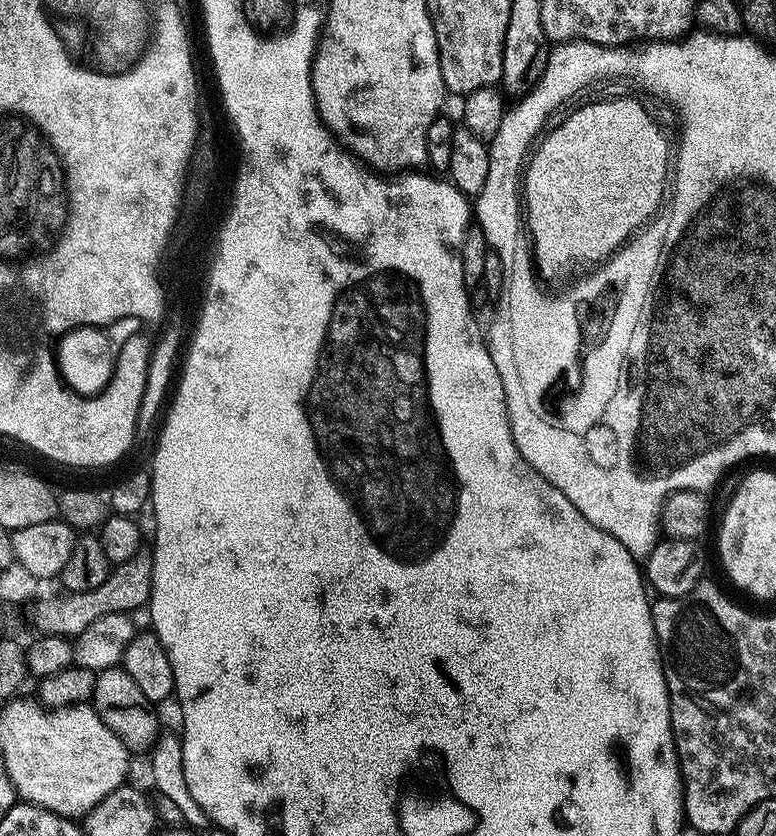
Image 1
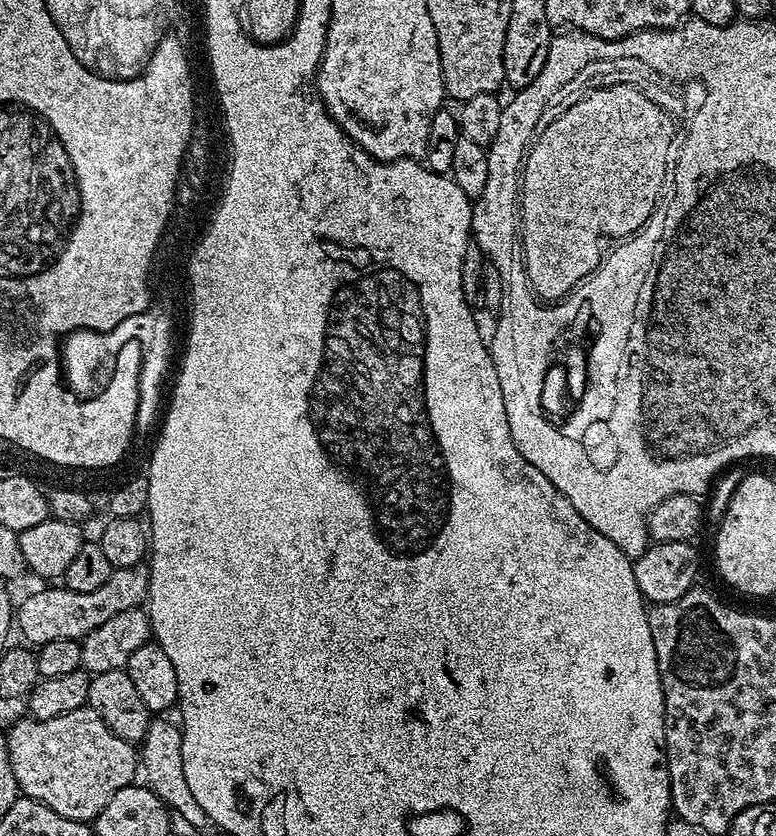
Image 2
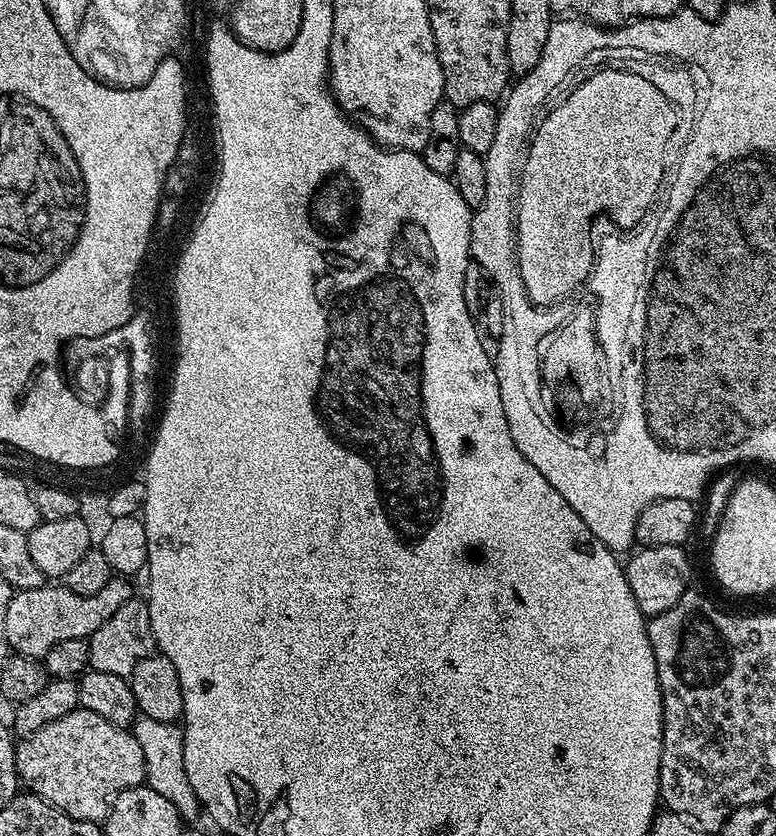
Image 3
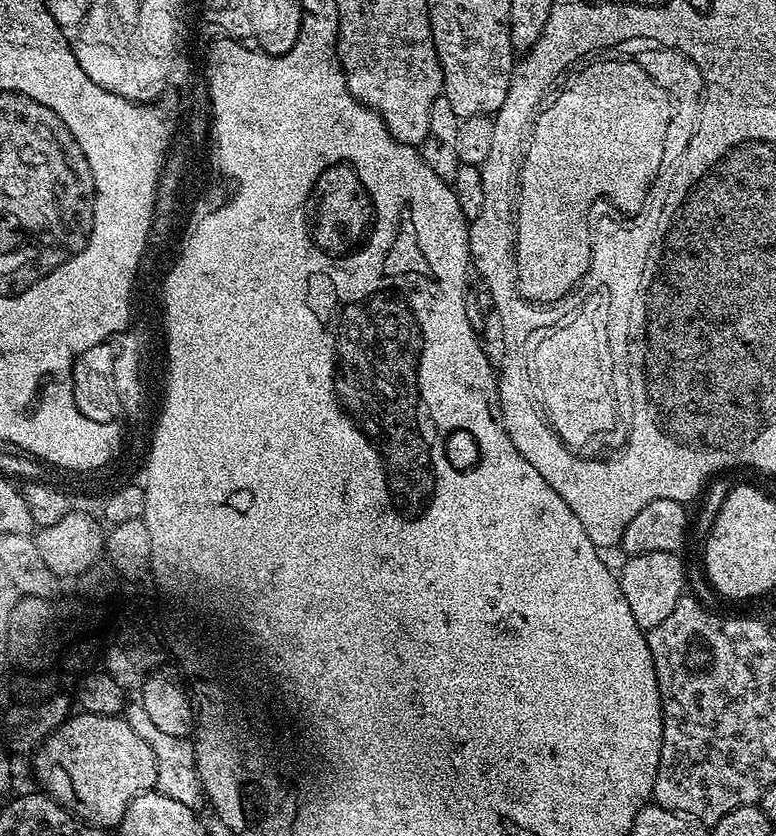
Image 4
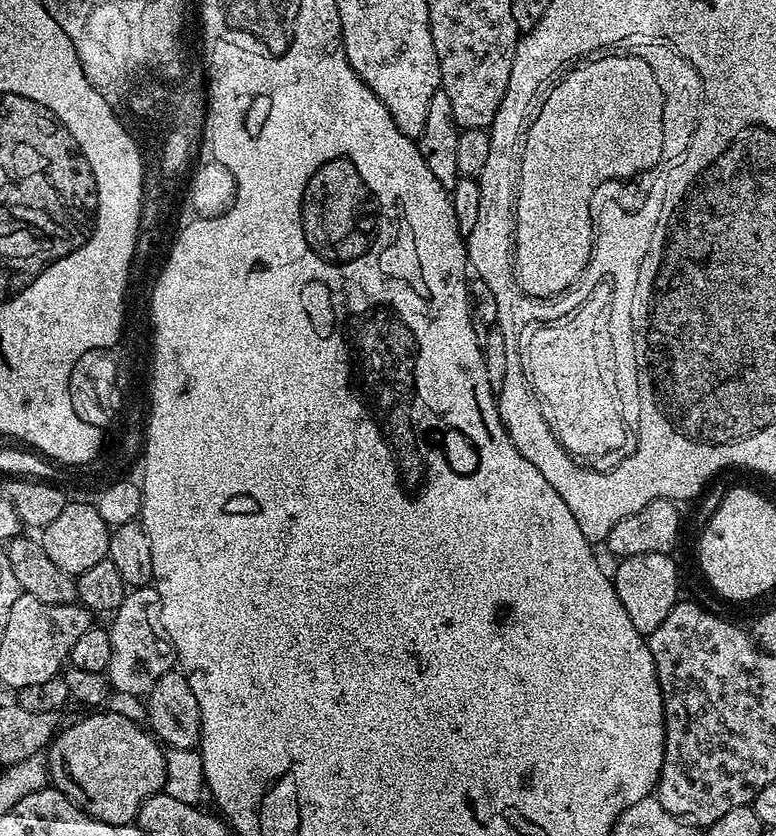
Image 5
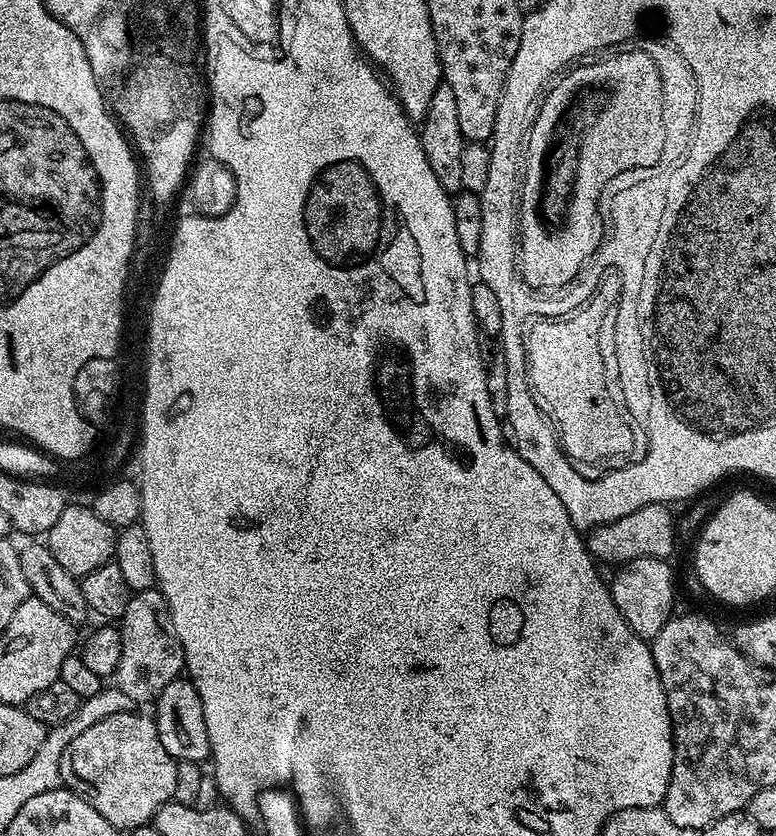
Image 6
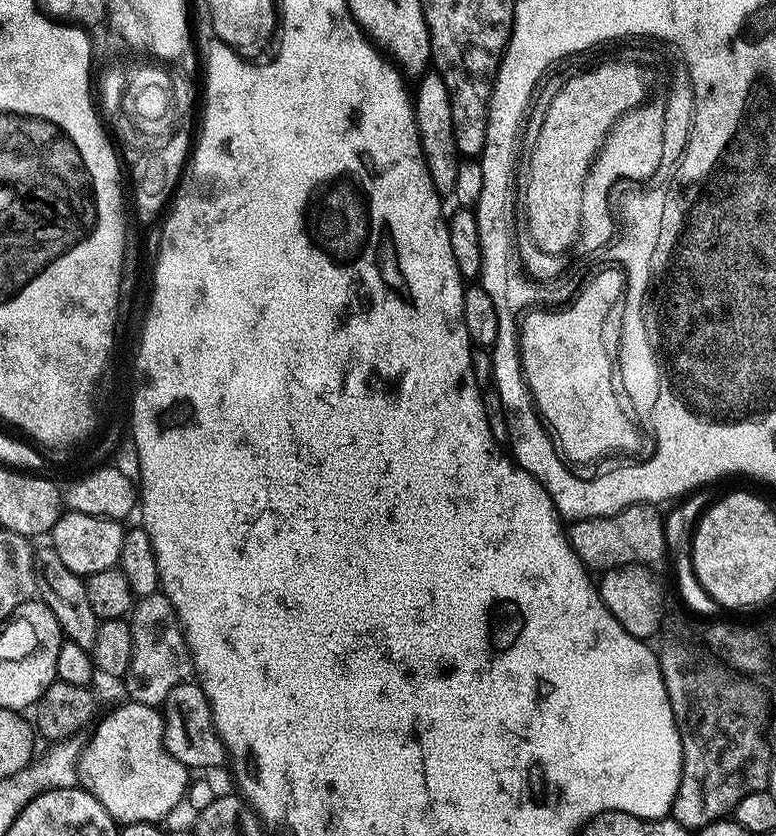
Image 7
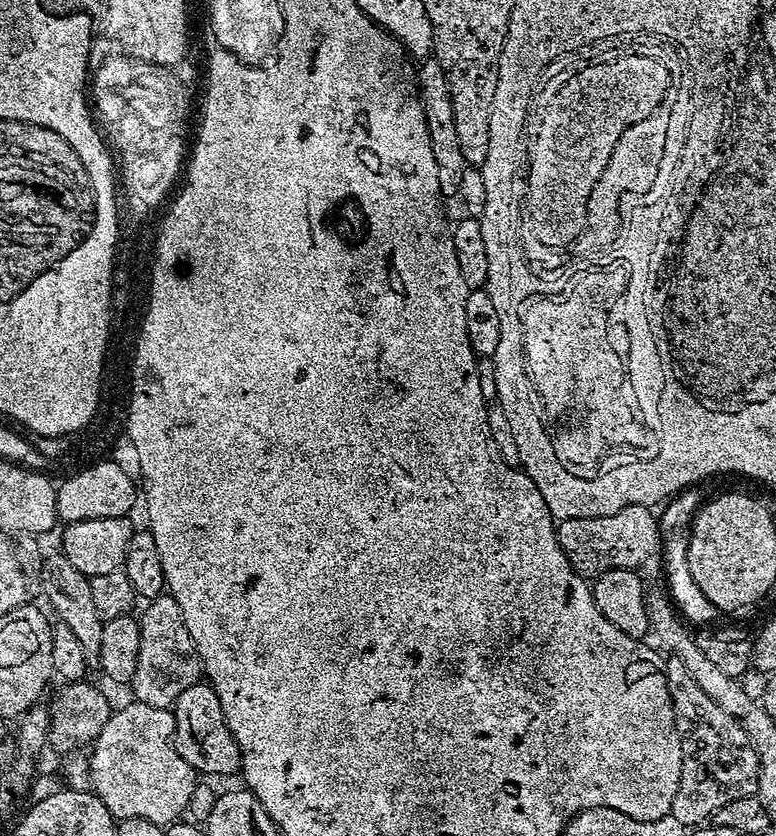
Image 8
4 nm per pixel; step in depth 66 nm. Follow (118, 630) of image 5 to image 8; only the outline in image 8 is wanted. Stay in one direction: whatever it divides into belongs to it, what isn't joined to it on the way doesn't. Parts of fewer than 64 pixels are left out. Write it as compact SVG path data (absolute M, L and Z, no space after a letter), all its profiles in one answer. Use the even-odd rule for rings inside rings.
M167 594L156 596L143 605L144 613L139 613L140 641L138 642L138 666L134 670L134 678L130 685L135 699L146 706L171 709L172 704L190 686L198 683L202 676L200 659L196 653L194 642L190 638L190 630L186 630L186 622L182 622L182 610L178 610L178 602Z

